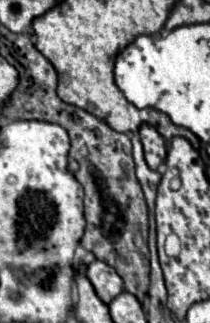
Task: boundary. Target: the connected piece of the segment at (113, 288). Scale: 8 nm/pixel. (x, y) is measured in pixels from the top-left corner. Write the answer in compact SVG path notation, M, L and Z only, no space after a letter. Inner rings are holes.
M94 261L86 267L86 277L90 279L96 295L108 305L116 295L120 295L124 291L122 287L122 279L120 275L106 263L102 261Z

